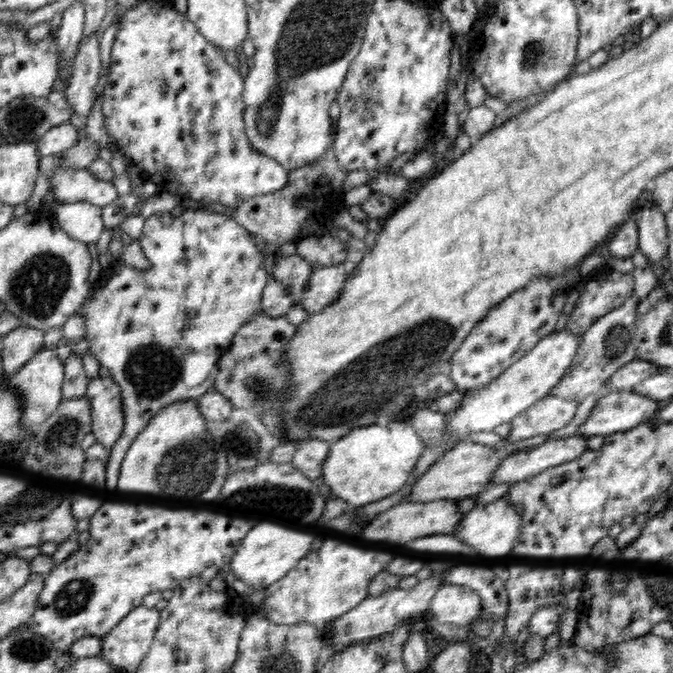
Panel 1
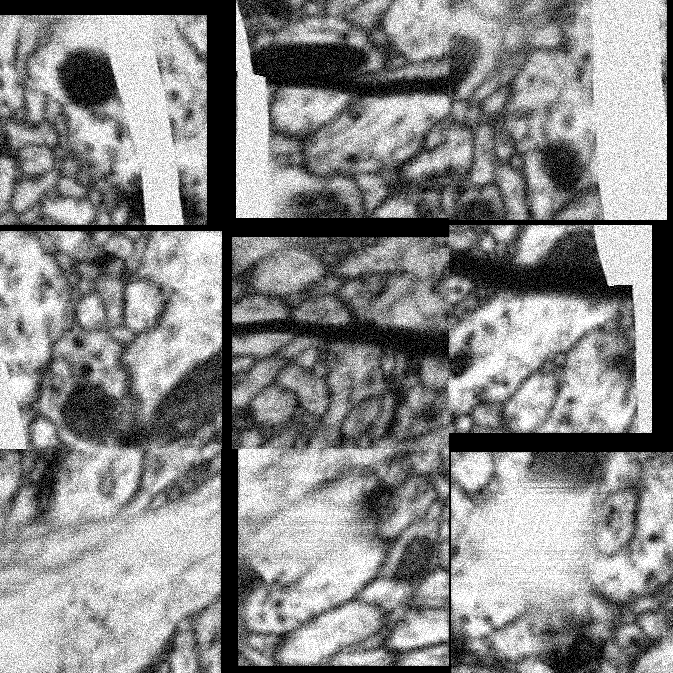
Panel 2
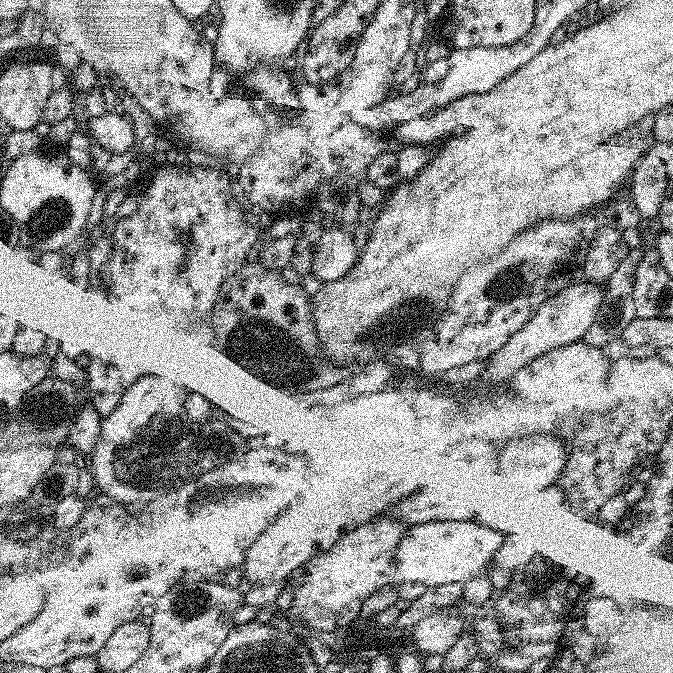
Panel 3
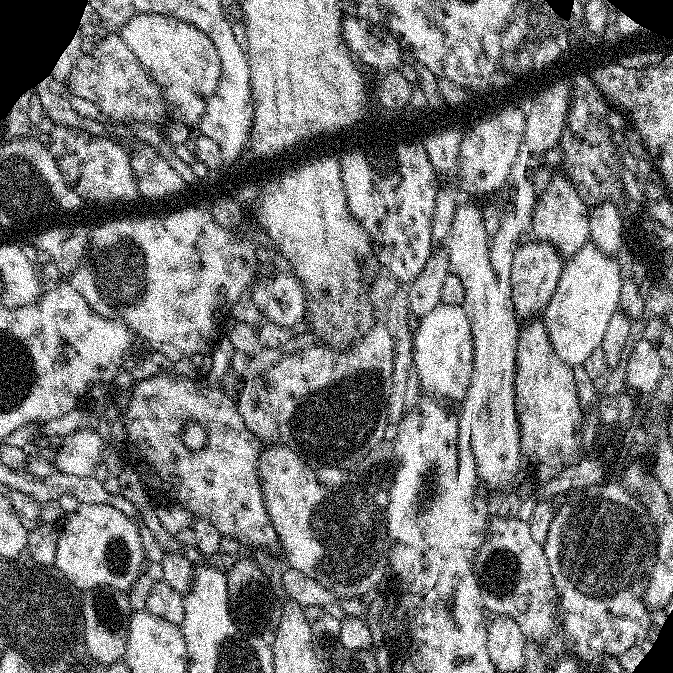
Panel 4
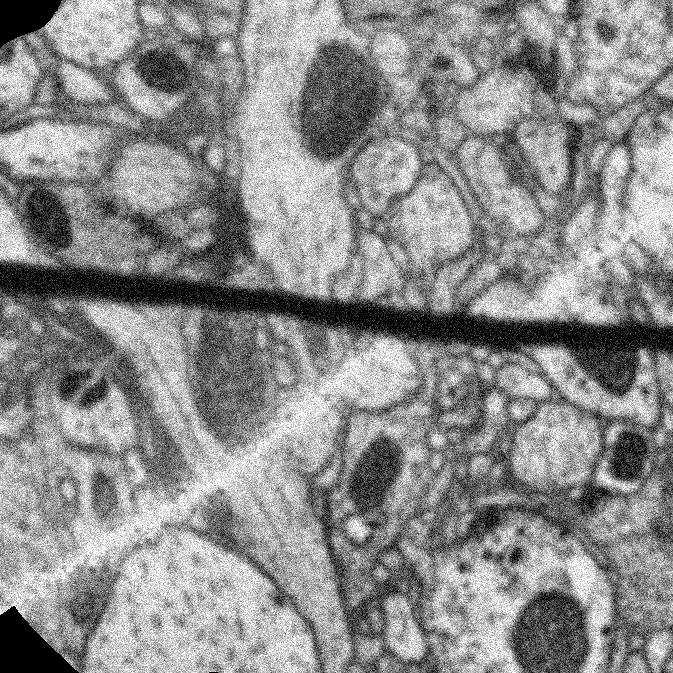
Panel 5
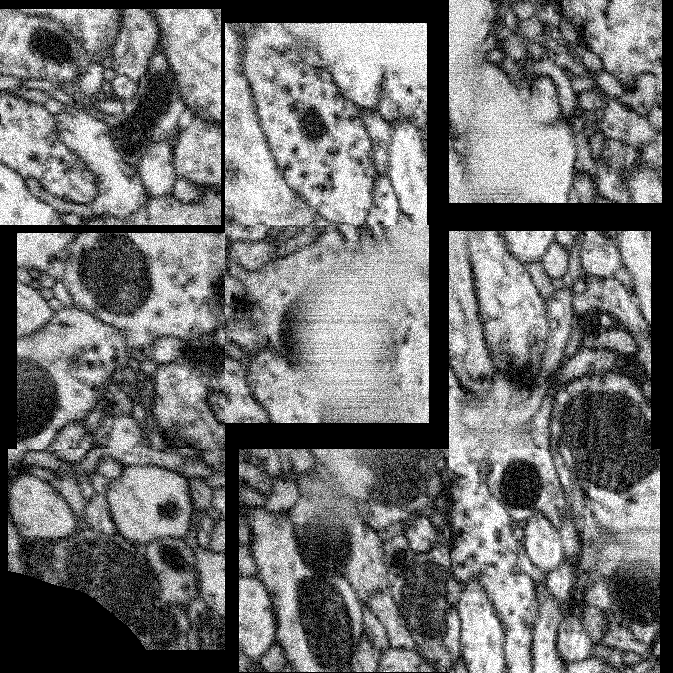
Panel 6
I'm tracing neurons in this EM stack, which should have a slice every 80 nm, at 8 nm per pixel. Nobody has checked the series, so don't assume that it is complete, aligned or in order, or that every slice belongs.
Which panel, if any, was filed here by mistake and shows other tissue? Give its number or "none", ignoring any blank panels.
5

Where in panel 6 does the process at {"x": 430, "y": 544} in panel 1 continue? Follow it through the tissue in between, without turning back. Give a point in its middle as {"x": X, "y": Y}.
{"x": 541, "y": 178}

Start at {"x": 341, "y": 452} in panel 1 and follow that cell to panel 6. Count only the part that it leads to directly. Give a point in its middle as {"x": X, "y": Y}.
{"x": 414, "y": 226}

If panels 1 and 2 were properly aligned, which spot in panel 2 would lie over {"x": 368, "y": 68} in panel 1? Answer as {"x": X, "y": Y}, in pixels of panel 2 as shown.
{"x": 611, "y": 503}

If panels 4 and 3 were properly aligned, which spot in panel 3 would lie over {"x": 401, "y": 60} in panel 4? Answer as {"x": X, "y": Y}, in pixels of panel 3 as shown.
{"x": 653, "y": 204}

